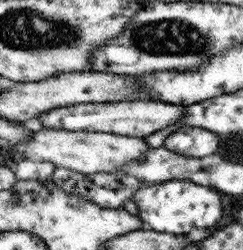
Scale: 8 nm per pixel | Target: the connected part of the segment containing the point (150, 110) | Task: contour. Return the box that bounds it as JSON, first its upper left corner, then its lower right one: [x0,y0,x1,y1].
[37,99,185,139]

